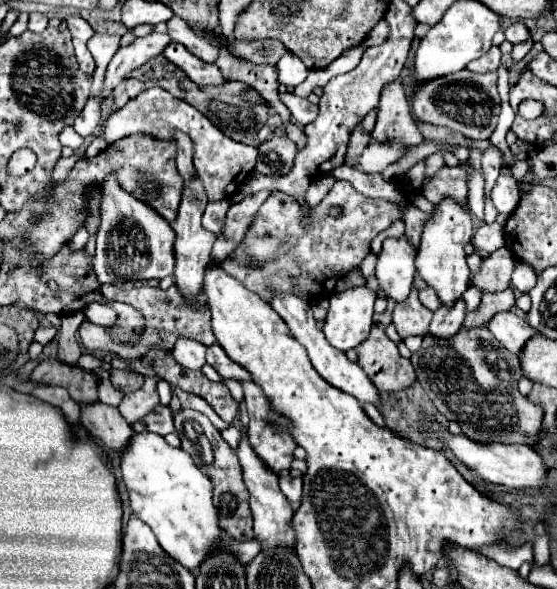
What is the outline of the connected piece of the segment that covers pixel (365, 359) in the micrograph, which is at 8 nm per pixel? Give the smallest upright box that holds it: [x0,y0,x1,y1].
[355,314,415,392]

